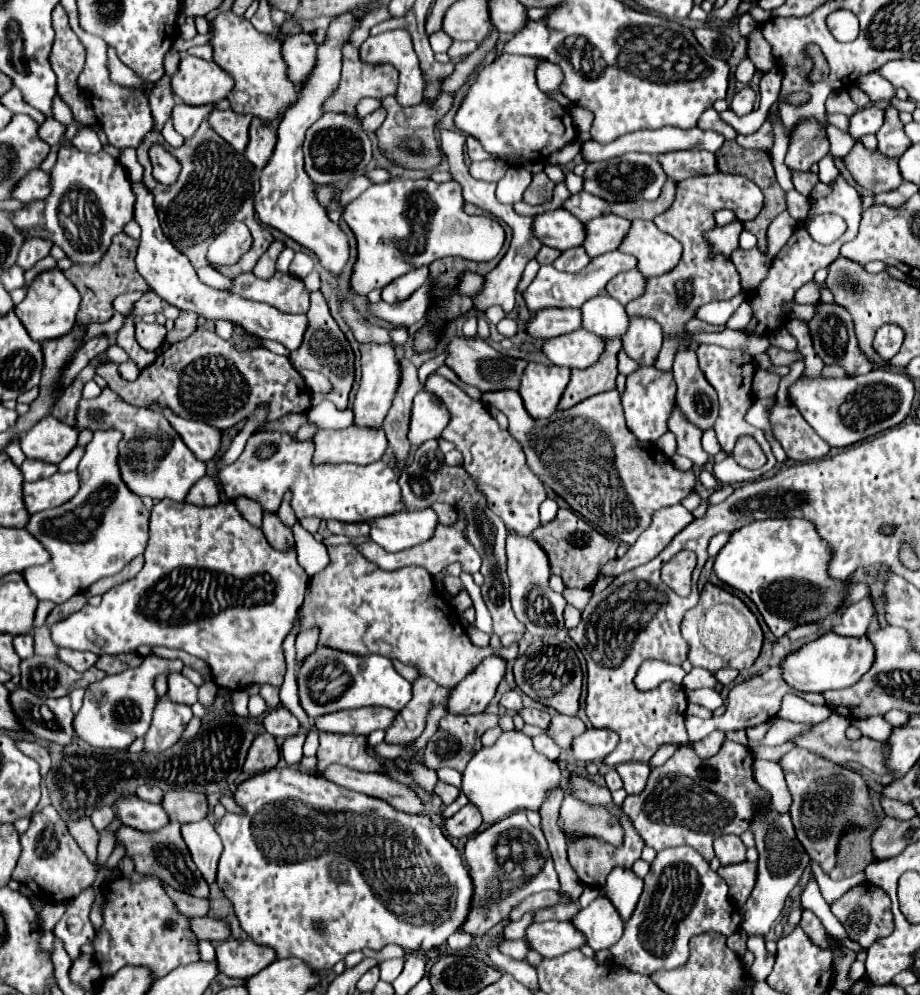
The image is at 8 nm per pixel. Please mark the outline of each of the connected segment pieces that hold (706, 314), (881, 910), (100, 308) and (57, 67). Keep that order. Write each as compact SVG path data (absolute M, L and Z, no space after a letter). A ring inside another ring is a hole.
M740 292L736 294L732 300L726 300L726 302L710 302L710 304L704 304L696 316L704 322L710 322L710 324L726 324L728 318L734 314L734 310L748 298L748 292Z
M858 884L858 886L850 888L842 898L838 898L830 904L830 910L840 920L840 924L846 928L848 938L864 948L868 948L870 944L874 944L880 938L890 936L894 930L890 898L880 886L874 886L874 884Z
M118 234L112 242L112 246L108 248L108 254L104 254L102 262L96 266L72 266L70 270L64 272L64 276L76 286L76 290L82 296L82 304L80 304L80 314L76 318L76 326L78 328L86 328L92 322L108 322L114 314L112 310L112 302L116 296L126 294L126 292L148 292L151 288L144 282L144 278L138 274L138 270L134 270L134 256L138 250L138 240L132 240L128 234Z
M58 4L56 12L52 14L52 26L56 30L56 52L52 52L52 68L58 76L58 96L70 106L74 120L78 120L80 124L96 124L96 114L90 106L90 100L86 94L82 94L82 90L78 88L78 82L76 82L84 68L84 62L86 62L86 48L78 40L78 36L72 32L72 28L68 24L68 14L62 8L62 4Z

